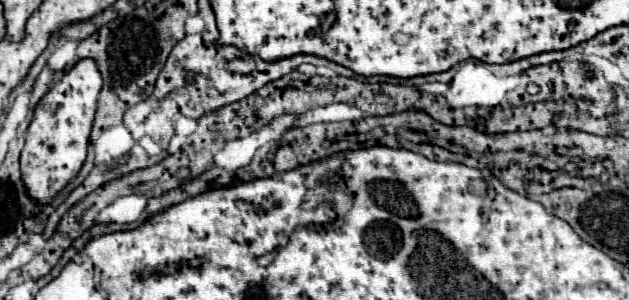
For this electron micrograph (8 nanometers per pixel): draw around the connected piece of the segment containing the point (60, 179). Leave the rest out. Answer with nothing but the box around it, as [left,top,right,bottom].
[20,59,102,205]

